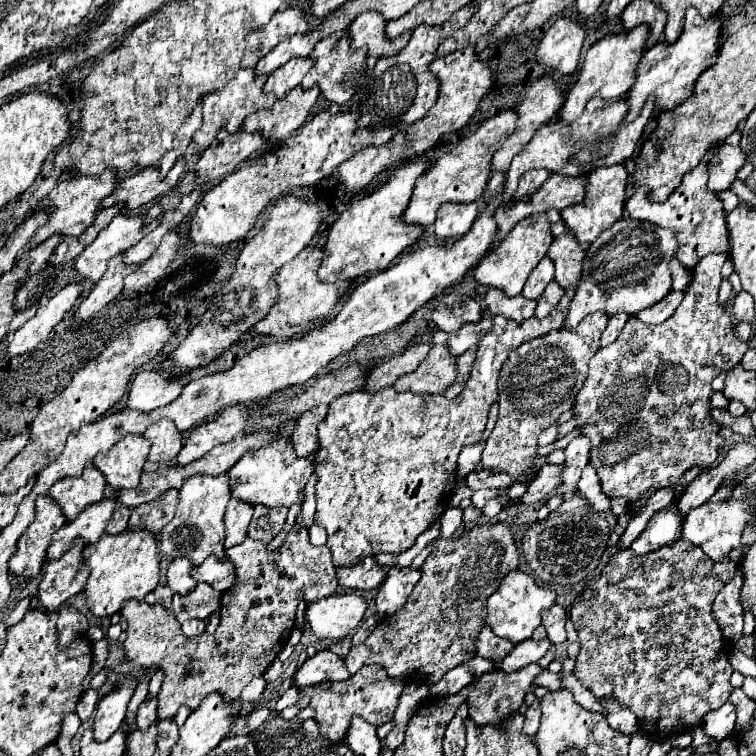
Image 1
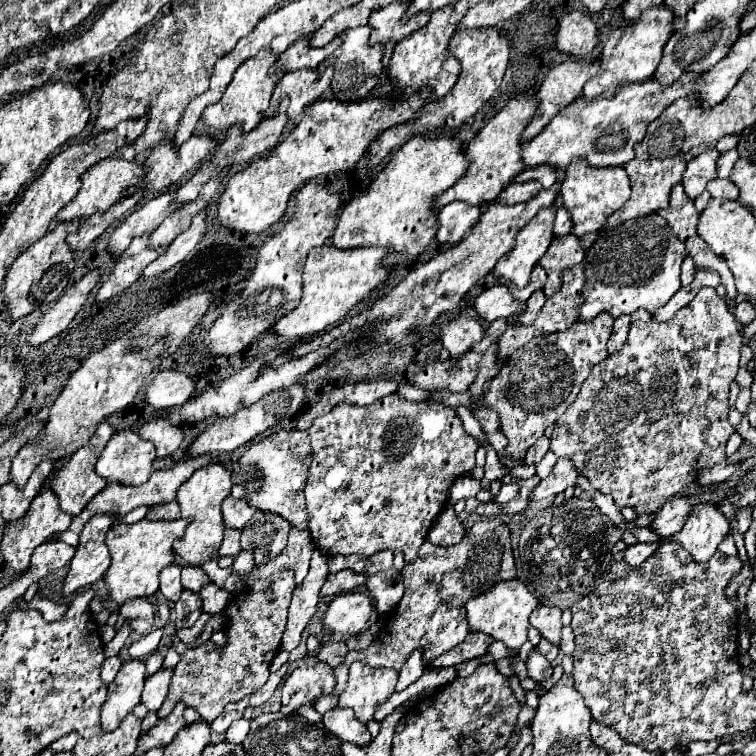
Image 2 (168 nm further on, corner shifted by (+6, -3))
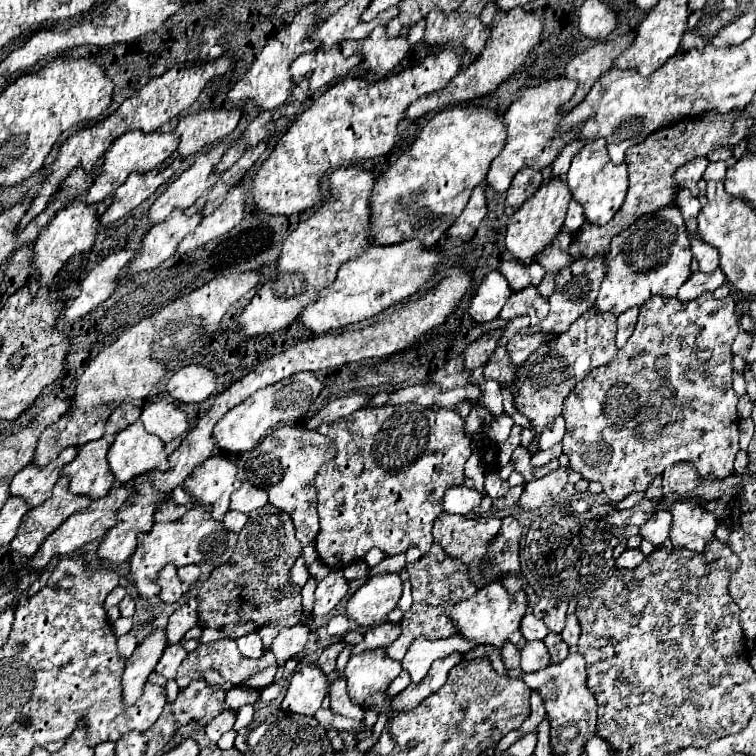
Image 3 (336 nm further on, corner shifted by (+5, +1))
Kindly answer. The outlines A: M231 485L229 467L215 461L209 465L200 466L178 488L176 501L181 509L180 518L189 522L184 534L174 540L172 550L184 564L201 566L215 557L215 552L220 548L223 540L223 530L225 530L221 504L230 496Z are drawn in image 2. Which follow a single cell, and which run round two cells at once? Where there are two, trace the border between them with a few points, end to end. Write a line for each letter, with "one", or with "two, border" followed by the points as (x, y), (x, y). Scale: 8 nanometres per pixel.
A: one

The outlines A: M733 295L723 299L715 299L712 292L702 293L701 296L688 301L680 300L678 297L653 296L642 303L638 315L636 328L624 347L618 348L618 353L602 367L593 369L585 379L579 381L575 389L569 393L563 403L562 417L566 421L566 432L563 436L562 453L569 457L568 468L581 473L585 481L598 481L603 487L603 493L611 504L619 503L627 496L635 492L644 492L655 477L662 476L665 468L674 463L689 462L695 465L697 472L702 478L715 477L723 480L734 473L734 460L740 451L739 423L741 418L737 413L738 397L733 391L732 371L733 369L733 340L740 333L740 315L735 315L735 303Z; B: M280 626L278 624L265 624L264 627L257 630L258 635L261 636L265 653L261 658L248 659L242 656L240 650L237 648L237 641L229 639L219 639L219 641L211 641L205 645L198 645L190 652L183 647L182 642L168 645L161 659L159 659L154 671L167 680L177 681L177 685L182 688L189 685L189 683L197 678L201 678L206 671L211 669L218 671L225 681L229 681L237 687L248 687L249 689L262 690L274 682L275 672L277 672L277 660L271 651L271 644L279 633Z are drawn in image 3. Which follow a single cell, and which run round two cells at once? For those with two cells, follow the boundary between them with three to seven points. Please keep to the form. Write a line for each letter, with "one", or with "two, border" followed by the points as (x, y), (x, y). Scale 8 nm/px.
A: one
B: two, border (188, 652), (176, 669), (175, 679)

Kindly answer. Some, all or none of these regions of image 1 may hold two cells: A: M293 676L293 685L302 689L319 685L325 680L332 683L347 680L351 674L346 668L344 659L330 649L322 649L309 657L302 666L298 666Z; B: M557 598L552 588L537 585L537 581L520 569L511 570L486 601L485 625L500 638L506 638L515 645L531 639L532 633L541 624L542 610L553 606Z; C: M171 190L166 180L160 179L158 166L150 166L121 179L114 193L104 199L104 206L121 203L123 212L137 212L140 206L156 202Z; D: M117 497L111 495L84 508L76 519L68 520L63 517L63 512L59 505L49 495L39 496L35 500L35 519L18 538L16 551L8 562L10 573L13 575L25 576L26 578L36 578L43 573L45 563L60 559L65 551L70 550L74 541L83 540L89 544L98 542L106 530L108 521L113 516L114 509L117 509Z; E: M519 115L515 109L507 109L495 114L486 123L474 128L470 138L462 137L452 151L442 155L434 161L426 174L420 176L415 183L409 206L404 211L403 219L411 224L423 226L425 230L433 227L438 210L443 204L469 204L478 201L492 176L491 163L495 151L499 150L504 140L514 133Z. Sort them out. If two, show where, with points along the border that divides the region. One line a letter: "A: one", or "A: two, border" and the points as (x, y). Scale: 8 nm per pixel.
A: one
B: one
C: one
D: two, border (68, 520), (51, 536), (47, 545), (45, 562)
E: one

